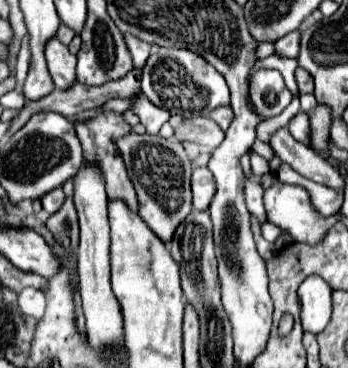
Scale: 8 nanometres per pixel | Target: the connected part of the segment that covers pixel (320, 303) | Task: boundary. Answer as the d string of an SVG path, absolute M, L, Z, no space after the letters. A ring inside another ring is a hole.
M308 276L298 288L298 298L302 328L306 332L320 334L330 322L332 288L320 276Z

